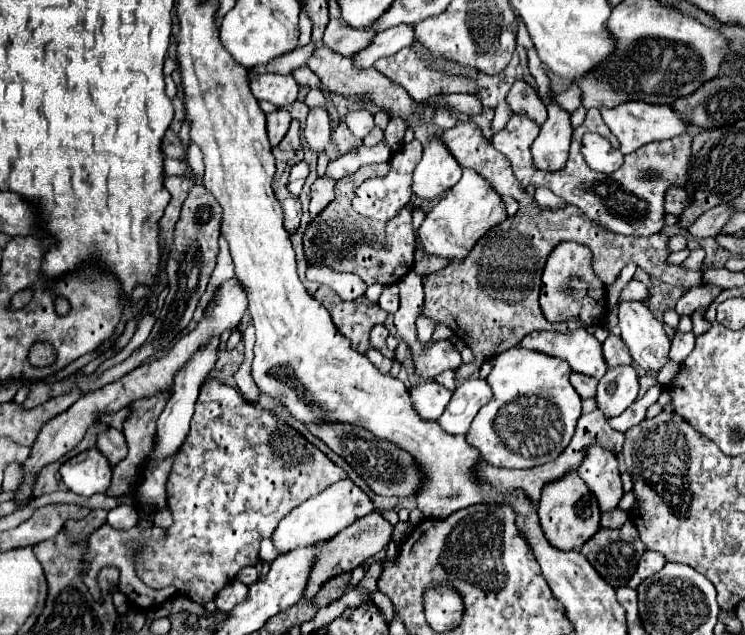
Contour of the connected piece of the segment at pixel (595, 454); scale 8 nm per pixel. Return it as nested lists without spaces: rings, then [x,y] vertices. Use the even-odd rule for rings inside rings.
[[[591,446],[587,458],[579,466],[579,476],[595,494],[601,512],[615,510],[623,496],[619,462],[613,454],[605,452],[601,446]]]

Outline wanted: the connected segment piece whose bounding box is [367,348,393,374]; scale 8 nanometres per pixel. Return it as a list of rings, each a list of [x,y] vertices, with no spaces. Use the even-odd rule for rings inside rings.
[[[373,348],[367,352],[367,358],[369,358],[379,370],[383,370],[383,374],[389,374],[391,368],[393,368],[393,360],[387,358],[387,356],[383,356],[381,352],[377,352],[377,350],[373,350]]]

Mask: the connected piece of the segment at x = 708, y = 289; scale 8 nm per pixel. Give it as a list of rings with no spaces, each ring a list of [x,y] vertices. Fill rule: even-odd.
[[[703,284],[703,286],[699,286],[699,288],[693,288],[693,290],[685,292],[685,294],[679,298],[675,312],[677,312],[679,316],[683,316],[683,314],[693,314],[697,308],[709,306],[709,304],[717,298],[719,292],[721,292],[719,286],[709,286],[709,284]]]

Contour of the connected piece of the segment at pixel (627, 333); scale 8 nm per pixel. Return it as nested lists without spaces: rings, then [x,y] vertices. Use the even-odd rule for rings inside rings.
[[[643,302],[619,304],[621,340],[627,344],[633,362],[643,370],[659,370],[669,362],[669,338],[665,328]]]

